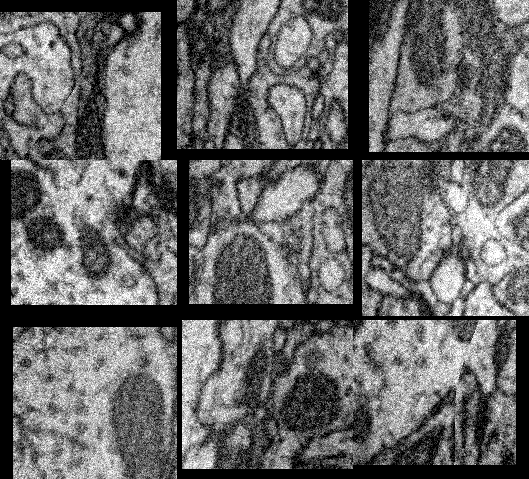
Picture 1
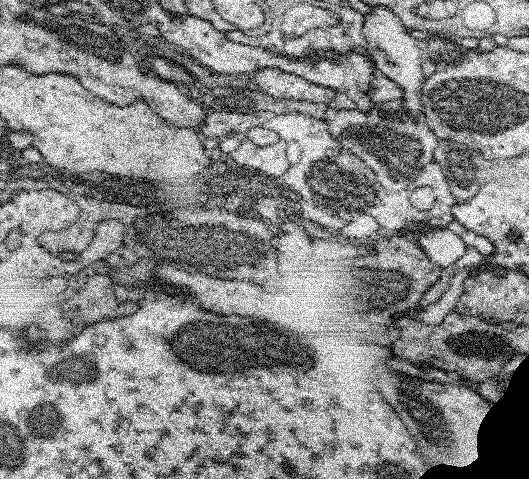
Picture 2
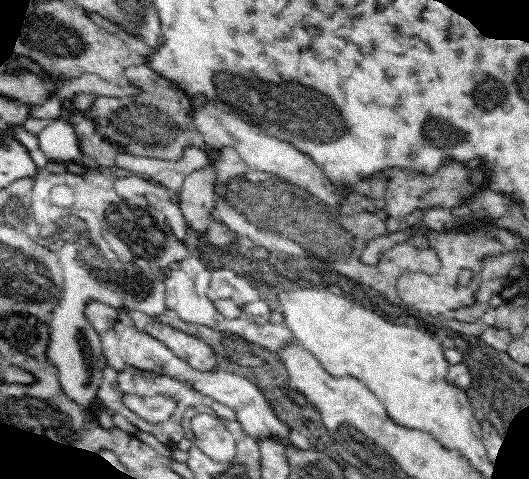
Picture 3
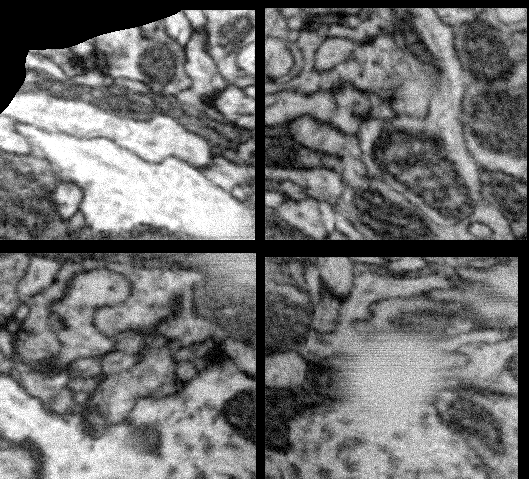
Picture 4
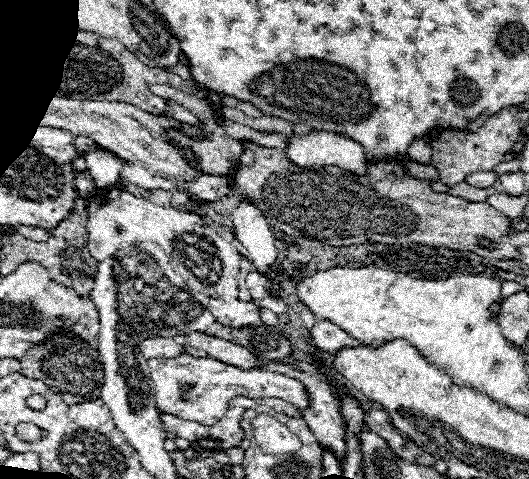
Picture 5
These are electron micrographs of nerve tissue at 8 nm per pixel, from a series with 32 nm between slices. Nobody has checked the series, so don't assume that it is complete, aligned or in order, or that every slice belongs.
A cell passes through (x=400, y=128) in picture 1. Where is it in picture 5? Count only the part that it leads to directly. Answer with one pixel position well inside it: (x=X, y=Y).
(x=251, y=230)

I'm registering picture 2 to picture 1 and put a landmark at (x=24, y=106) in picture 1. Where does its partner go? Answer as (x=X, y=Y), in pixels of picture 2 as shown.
(x=69, y=239)

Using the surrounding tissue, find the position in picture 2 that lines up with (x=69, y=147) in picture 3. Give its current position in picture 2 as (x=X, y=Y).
(x=429, y=246)

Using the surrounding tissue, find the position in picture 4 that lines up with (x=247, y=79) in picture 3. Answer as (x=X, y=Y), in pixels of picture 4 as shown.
(x=328, y=400)

